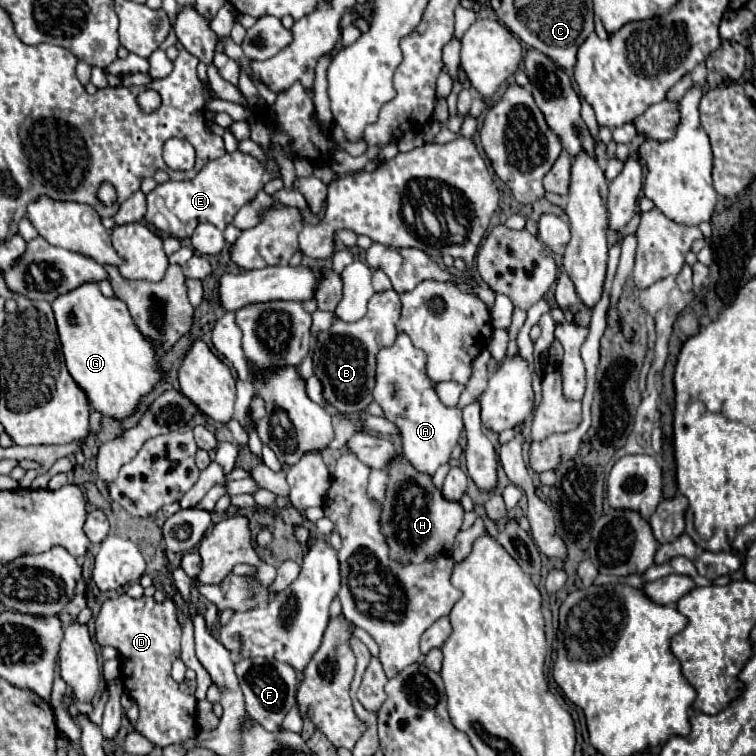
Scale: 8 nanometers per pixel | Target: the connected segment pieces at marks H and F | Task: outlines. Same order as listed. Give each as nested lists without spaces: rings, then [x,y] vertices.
[[[403,456],[395,458],[389,468],[387,494],[383,498],[381,526],[391,548],[391,556],[399,562],[425,562],[451,548],[461,522],[463,508],[459,502],[449,502],[443,498],[427,474],[417,472]]]
[[[247,658],[235,662],[235,674],[245,696],[245,708],[253,720],[257,720],[265,730],[279,732],[281,722],[295,704],[295,684],[297,676],[289,664],[269,658]]]

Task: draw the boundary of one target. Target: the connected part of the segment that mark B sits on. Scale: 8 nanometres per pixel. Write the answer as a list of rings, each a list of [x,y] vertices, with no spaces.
[[[387,290],[375,294],[367,304],[367,314],[357,322],[333,320],[331,328],[319,332],[313,340],[313,368],[315,376],[321,380],[325,402],[339,412],[341,416],[359,416],[367,412],[373,402],[373,384],[375,384],[375,362],[377,352],[397,338],[397,320],[401,314],[399,294]]]

